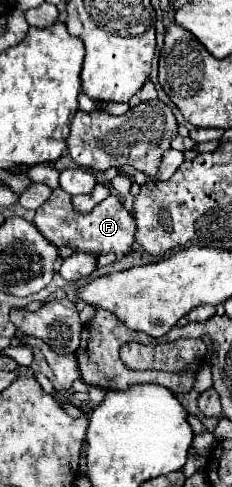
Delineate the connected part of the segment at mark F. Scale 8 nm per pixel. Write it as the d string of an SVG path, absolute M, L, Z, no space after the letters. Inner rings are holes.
M57 187L51 191L51 197L37 209L33 223L57 247L67 245L73 247L75 251L85 251L93 255L101 253L127 255L131 251L131 245L135 243L135 219L127 213L117 195L109 195L107 199L103 199L99 205L95 205L91 213L79 215L71 207L71 197Z

